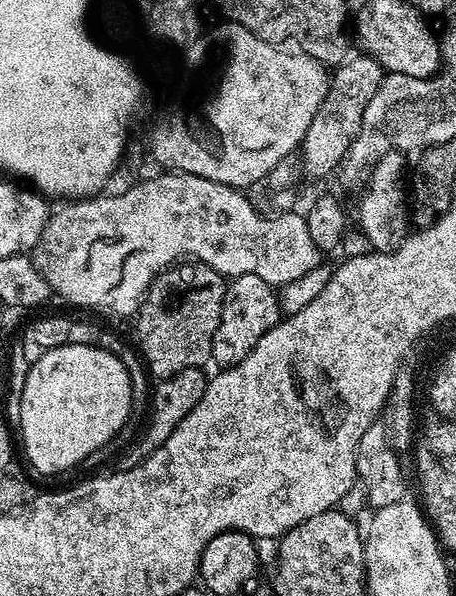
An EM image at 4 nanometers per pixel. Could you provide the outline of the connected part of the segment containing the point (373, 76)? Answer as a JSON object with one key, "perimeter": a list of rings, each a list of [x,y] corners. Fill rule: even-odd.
{"perimeter":[[[349,47],[328,82],[325,101],[313,117],[301,144],[301,169],[313,179],[331,174],[342,163],[344,153],[354,144],[363,124],[365,108],[382,83],[385,70],[372,56],[357,47]]]}

